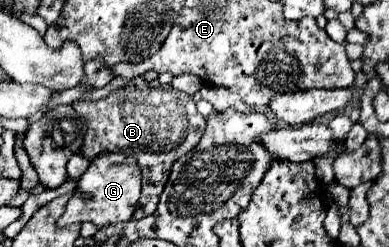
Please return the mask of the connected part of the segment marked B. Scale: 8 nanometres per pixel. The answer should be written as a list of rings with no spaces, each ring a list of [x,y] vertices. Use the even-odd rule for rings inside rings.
[[[141,76],[131,80],[125,88],[111,92],[107,98],[93,102],[73,102],[77,114],[87,120],[87,134],[81,146],[85,158],[97,156],[103,150],[133,156],[139,164],[143,190],[137,202],[133,220],[151,216],[157,210],[159,196],[169,178],[169,170],[177,158],[195,148],[205,130],[205,118],[197,112],[195,102],[189,94],[175,90],[171,84],[161,84],[159,80],[145,82]]]

